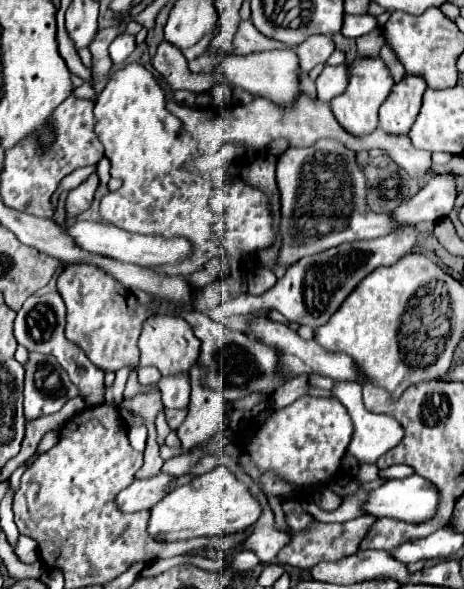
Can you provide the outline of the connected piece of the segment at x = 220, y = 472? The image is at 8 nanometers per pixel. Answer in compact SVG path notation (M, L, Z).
M218 466L208 474L196 476L188 486L180 486L178 490L170 492L150 510L148 534L152 538L162 538L164 542L178 542L190 540L200 536L226 536L244 532L252 526L260 516L260 504L252 496L252 492L242 484L226 466Z

